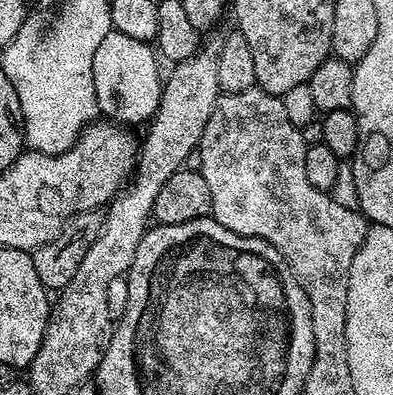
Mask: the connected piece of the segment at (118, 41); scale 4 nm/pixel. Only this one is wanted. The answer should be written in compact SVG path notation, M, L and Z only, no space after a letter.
M113 31L109 33L104 43L96 47L96 55L92 59L92 79L99 110L126 127L135 127L141 121L149 122L158 111L164 84L163 74L158 74L157 60L155 50L147 42L128 39L128 35Z

